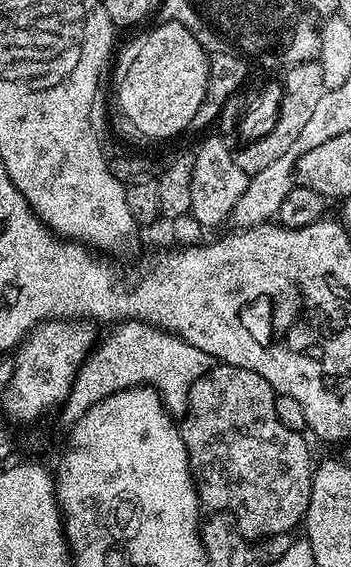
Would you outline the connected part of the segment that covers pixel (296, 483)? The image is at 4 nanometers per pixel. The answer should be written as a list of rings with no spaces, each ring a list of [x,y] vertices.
[[[215,363],[189,391],[187,411],[178,422],[200,506],[207,511],[228,514],[239,532],[248,539],[290,534],[291,528],[306,518],[309,507],[313,460],[307,446],[308,438],[297,431],[289,431],[289,427],[284,427],[281,419],[277,419],[276,396],[274,387],[257,375],[257,371]]]

